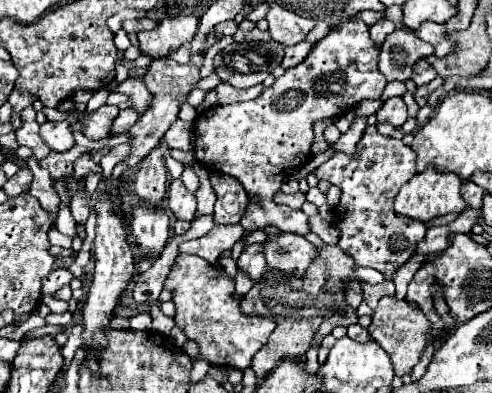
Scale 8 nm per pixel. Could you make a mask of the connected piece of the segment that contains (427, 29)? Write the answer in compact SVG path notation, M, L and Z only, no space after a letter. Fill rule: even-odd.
M424 22L424 24L416 30L416 36L418 36L420 40L424 40L424 42L430 42L430 44L436 48L436 56L440 56L440 58L452 54L454 48L456 48L456 44L450 42L444 24Z

